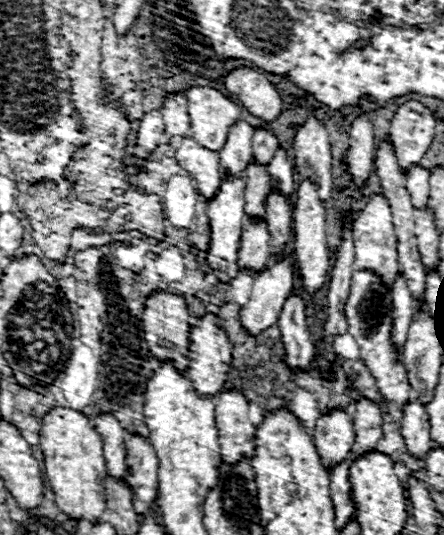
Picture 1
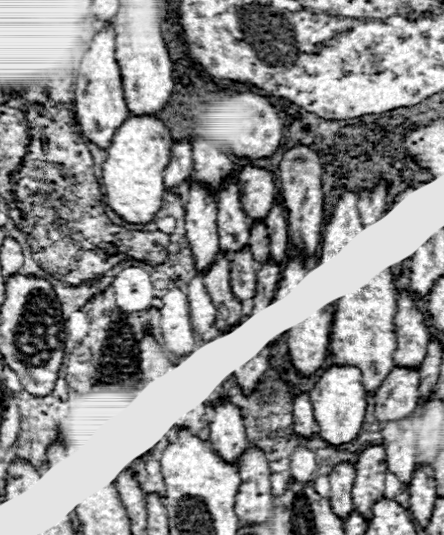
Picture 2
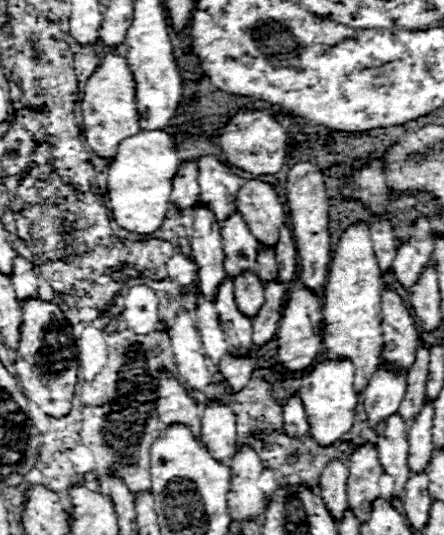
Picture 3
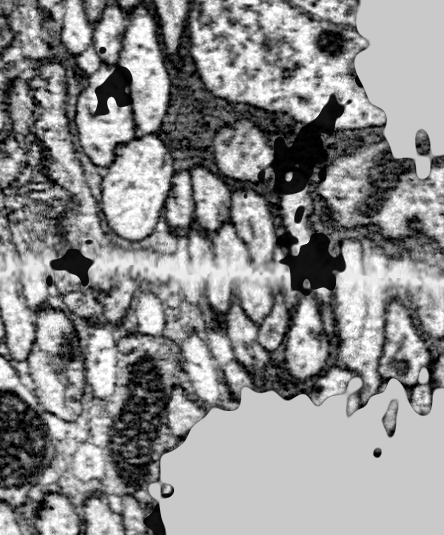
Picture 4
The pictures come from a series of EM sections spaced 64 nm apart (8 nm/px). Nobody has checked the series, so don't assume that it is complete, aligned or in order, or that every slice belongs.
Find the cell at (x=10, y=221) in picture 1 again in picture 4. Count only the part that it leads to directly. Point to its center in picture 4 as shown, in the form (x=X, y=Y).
(x=35, y=282)

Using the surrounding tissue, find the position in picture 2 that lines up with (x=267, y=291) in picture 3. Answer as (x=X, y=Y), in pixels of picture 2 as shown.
(x=260, y=281)

